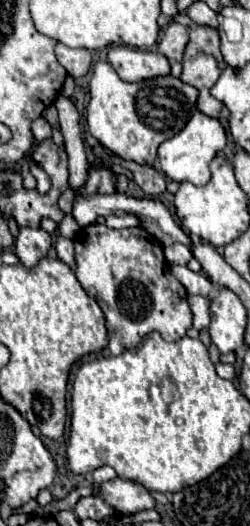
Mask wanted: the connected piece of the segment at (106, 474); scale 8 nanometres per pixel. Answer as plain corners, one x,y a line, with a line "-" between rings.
108,465
94,469
94,471
92,471
92,485
94,485
94,493
98,493
100,483
110,481
110,479
114,479
114,477
116,477
116,471
114,471
112,467
108,467

